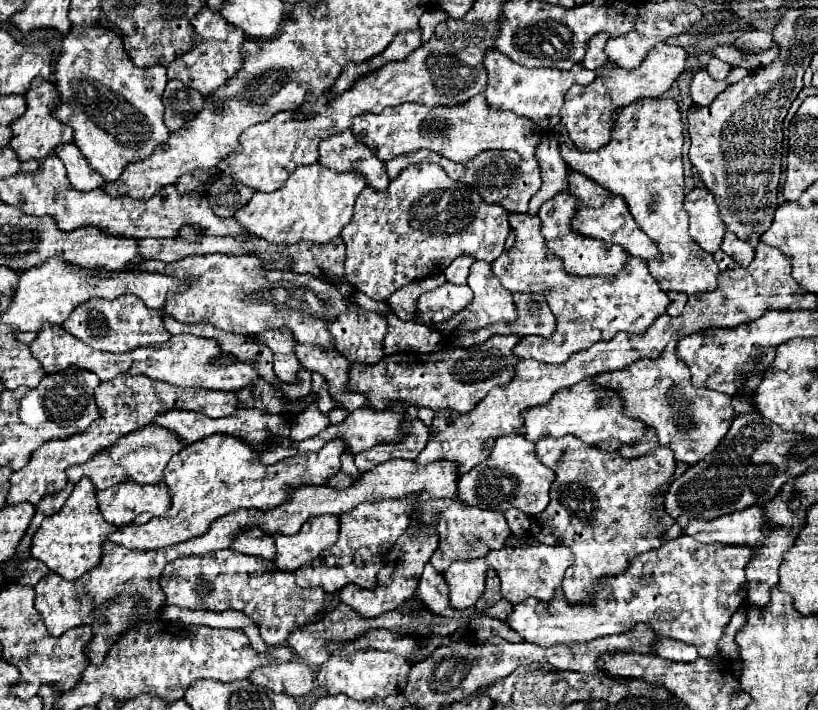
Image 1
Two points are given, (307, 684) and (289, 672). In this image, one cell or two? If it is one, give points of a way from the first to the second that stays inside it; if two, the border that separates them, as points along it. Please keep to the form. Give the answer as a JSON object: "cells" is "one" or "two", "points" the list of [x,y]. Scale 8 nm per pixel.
{"cells":"one","points":[[299,679]]}

